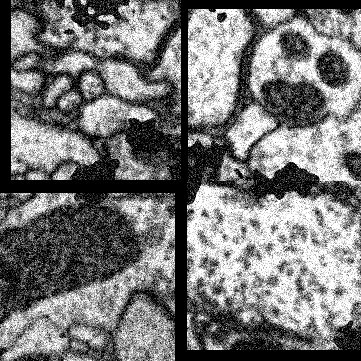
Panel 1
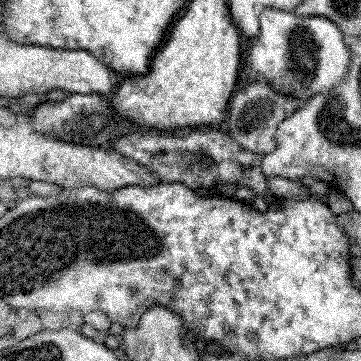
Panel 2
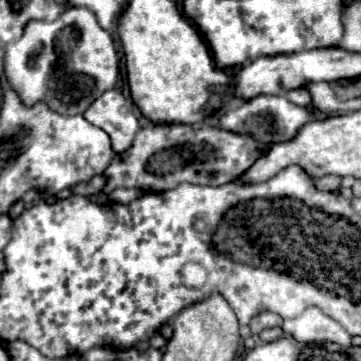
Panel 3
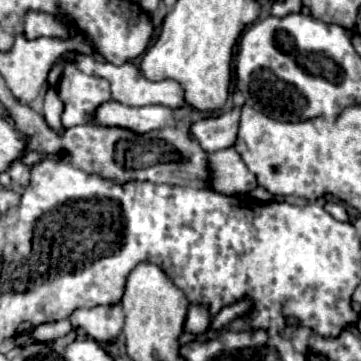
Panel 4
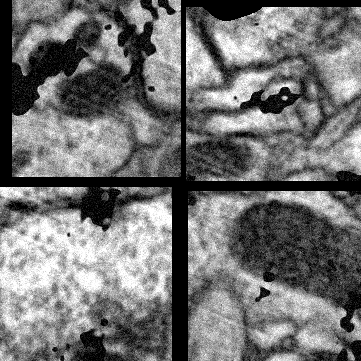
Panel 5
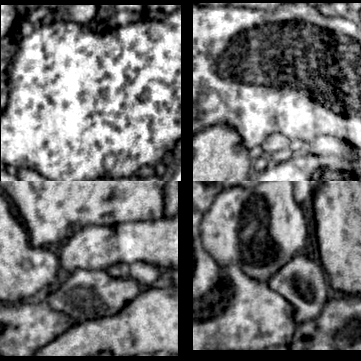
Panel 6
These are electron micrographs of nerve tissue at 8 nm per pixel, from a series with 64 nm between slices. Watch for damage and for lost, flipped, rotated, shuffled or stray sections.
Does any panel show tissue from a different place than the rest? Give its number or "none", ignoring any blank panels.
none

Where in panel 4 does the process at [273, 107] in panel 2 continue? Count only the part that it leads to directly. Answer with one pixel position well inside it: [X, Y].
[216, 133]

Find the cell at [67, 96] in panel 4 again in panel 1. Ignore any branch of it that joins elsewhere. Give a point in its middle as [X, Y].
[90, 86]

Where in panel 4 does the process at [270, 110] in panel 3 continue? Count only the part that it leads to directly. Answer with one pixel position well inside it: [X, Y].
[147, 119]

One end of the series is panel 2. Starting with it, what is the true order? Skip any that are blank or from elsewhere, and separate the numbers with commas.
2, 6, 3, 1, 5, 4

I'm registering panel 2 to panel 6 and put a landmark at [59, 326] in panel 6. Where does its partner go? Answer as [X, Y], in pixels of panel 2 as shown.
[118, 151]

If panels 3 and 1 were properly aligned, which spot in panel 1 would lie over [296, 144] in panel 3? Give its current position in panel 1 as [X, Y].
[74, 143]

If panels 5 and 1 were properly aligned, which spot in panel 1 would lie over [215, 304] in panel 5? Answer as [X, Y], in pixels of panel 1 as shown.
[146, 306]

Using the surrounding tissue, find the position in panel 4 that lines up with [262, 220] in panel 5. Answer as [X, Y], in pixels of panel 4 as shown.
[105, 210]

